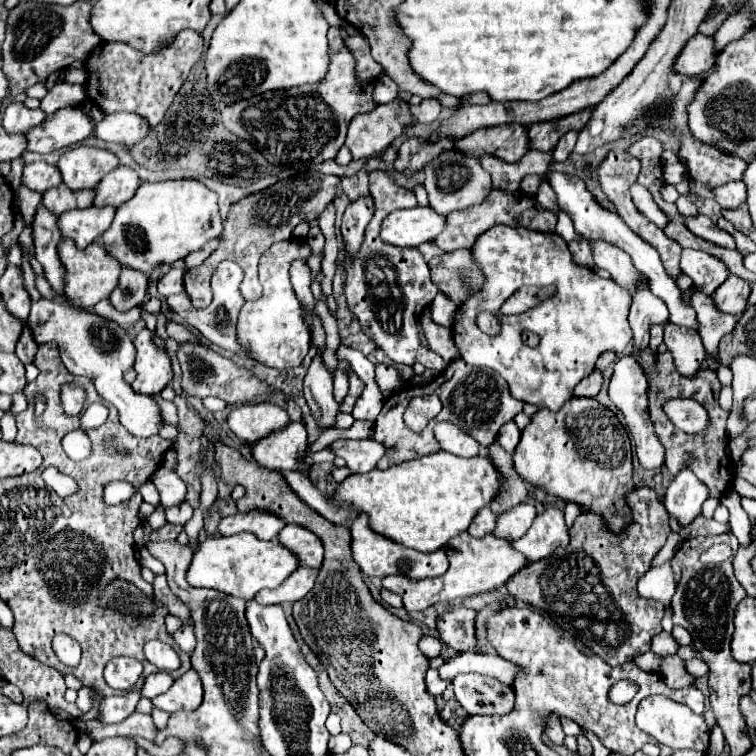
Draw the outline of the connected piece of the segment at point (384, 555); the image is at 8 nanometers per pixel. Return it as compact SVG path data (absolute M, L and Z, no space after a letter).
M366 514L358 516L354 520L354 524L350 526L350 534L352 534L352 556L356 560L356 564L362 568L362 572L366 576L390 576L390 574L402 574L408 578L432 578L432 576L442 576L448 568L448 558L446 552L440 548L436 552L418 552L412 548L406 548L402 544L396 544L394 540L374 532L370 528L370 520Z

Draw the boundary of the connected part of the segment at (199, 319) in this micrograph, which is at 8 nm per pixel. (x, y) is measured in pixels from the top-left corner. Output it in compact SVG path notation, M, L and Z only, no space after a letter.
M226 260L226 262L222 262L222 264L216 268L216 272L214 272L214 276L212 276L214 300L212 300L212 304L210 304L208 308L202 308L202 310L194 308L192 302L190 302L190 298L186 296L186 292L174 294L174 296L170 296L170 298L166 298L166 300L168 300L168 306L170 306L182 320L186 320L190 326L194 326L208 342L212 342L212 344L216 344L216 346L220 346L220 348L224 348L224 350L230 350L230 352L234 352L234 354L246 356L246 354L248 354L246 348L244 348L244 346L238 342L238 338L236 338L238 314L240 314L242 304L244 304L244 298L242 298L242 294L240 294L240 290L238 290L240 282L242 282L242 270L238 268L238 264Z

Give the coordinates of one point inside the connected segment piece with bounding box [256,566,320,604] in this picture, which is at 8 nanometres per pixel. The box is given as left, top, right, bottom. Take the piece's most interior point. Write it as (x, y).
(296, 586)

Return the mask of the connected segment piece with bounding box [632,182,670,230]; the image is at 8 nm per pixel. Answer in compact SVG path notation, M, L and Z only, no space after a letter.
M634 182L634 184L632 184L632 200L634 200L634 206L636 206L650 222L654 222L658 228L664 230L664 228L668 226L668 222L670 222L668 214L666 214L664 210L660 210L660 206L654 202L654 198L652 198L652 194L650 194L648 188L644 188L642 184Z

